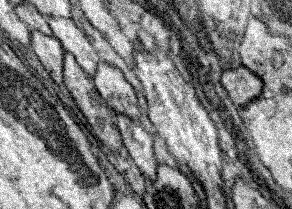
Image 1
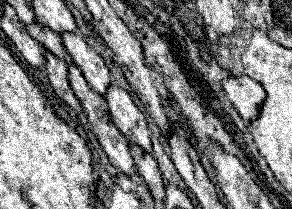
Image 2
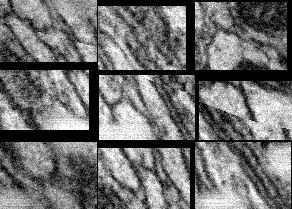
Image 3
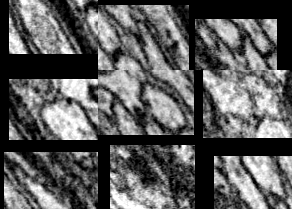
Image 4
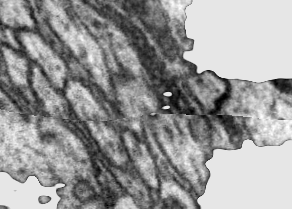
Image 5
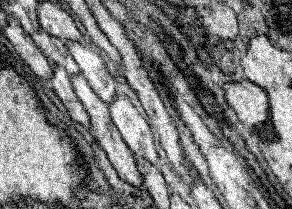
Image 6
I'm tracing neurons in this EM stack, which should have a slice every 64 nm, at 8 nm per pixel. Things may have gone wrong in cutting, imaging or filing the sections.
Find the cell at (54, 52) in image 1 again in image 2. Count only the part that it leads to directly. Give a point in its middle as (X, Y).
(58, 73)

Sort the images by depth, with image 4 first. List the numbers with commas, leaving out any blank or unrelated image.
4, 3, 6, 2, 5, 1

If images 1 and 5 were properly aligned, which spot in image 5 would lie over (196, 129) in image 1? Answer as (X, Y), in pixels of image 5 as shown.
(194, 130)

